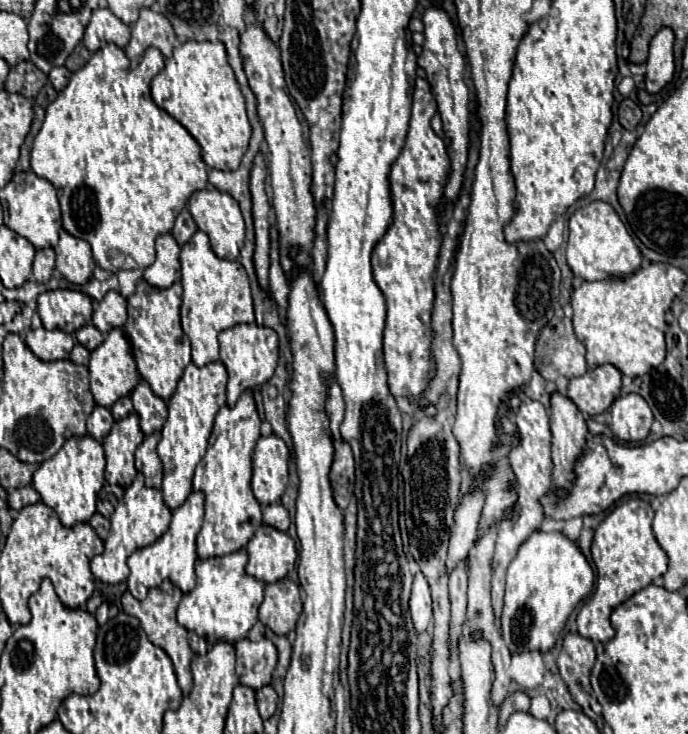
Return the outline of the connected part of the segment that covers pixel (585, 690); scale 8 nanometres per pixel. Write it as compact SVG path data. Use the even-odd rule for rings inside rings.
M568 634L558 656L560 676L568 686L572 698L584 708L590 708L590 670L594 666L594 644L580 634Z

